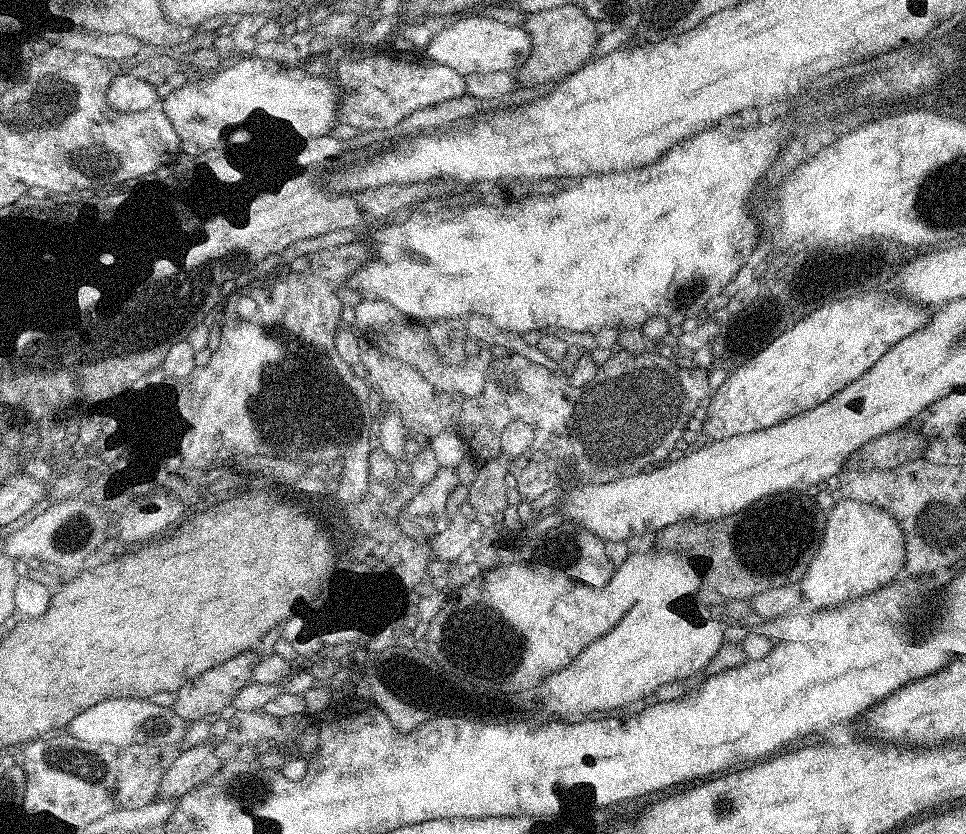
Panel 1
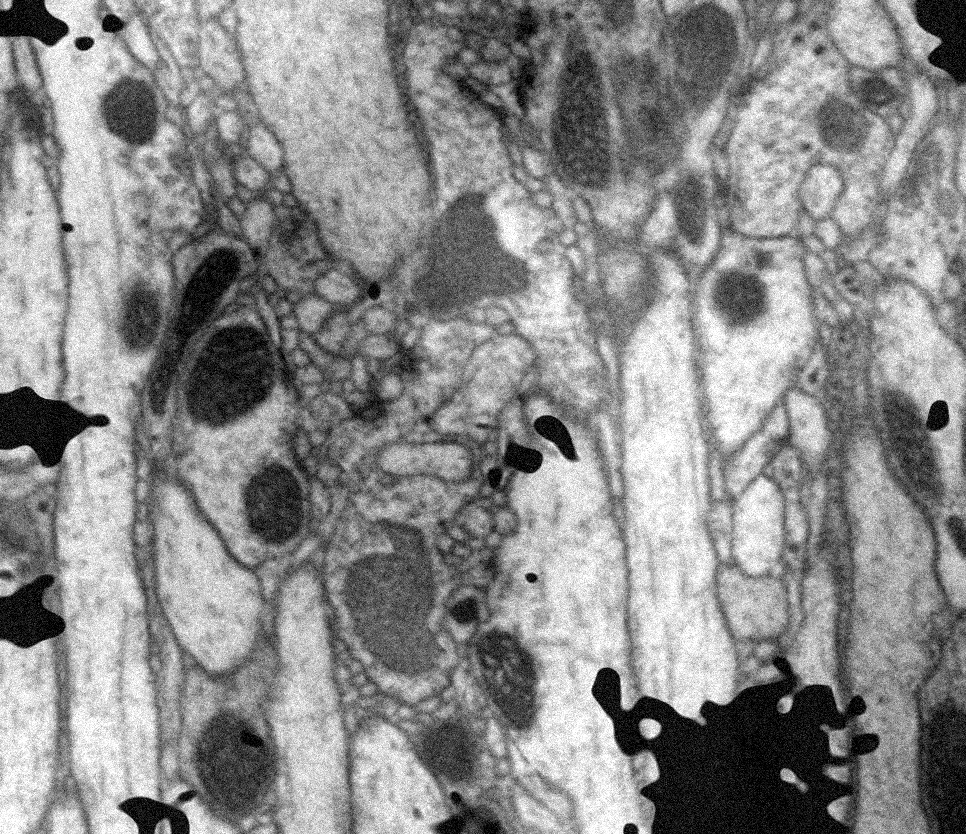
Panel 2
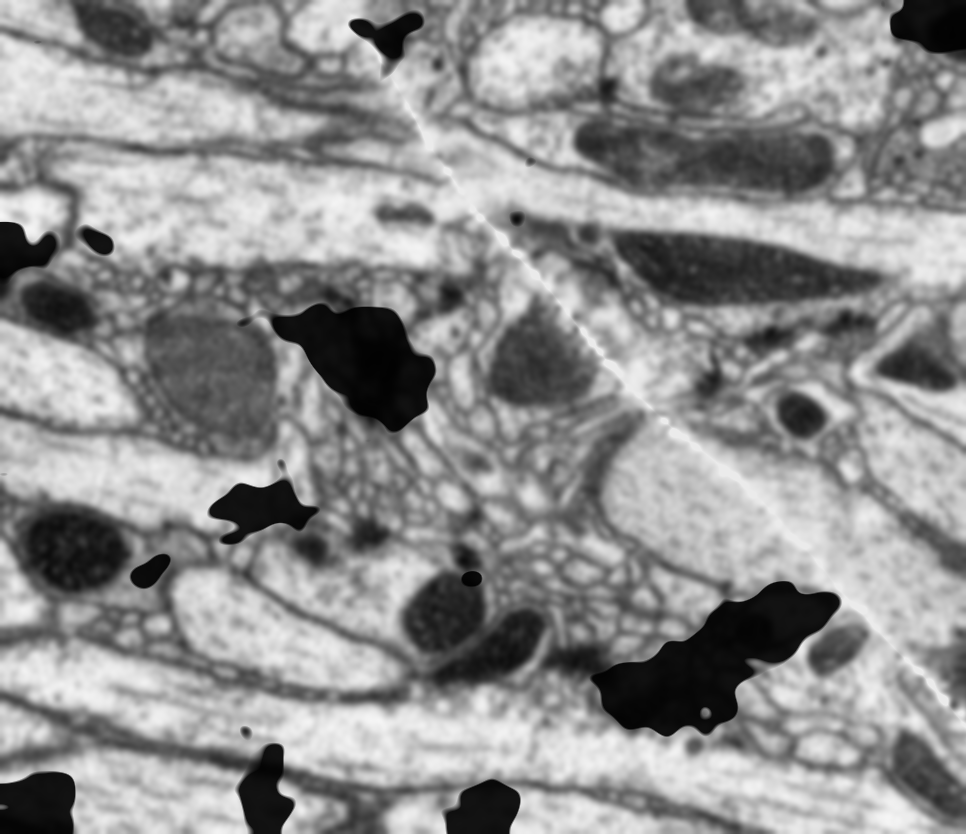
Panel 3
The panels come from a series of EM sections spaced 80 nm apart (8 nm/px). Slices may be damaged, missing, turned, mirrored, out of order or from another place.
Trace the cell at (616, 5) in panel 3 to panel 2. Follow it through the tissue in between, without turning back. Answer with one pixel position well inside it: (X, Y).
(820, 189)

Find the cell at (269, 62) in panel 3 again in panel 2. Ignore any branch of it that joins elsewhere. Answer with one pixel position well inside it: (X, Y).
(754, 607)

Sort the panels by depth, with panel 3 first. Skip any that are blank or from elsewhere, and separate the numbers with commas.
3, 1, 2

